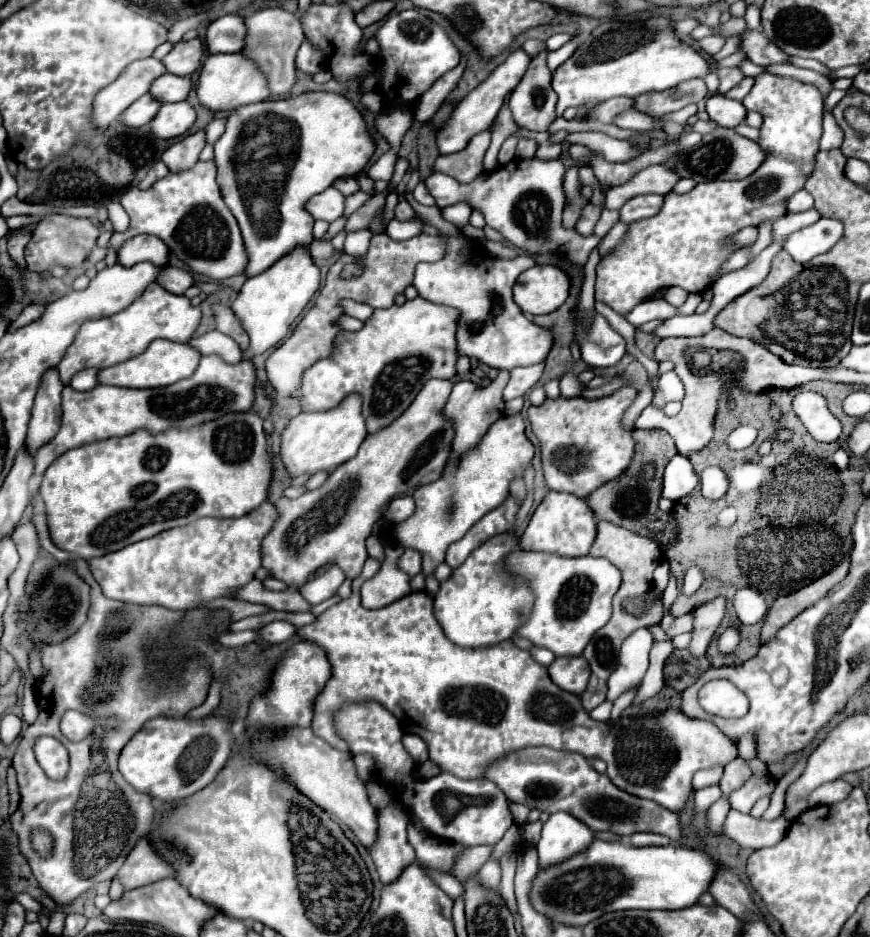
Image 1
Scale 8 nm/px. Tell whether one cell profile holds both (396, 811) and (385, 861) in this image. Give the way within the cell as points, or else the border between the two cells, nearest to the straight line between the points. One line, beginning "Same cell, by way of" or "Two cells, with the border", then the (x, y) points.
Same cell, by way of (381, 857)

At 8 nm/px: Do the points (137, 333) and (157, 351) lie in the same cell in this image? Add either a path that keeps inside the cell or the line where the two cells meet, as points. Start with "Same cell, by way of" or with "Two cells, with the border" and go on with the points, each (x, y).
Two cells, with the border (101, 371), (104, 368), (114, 366), (114, 364), (131, 360), (134, 356), (142, 355), (142, 352), (145, 352), (148, 346), (157, 339), (189, 343)

